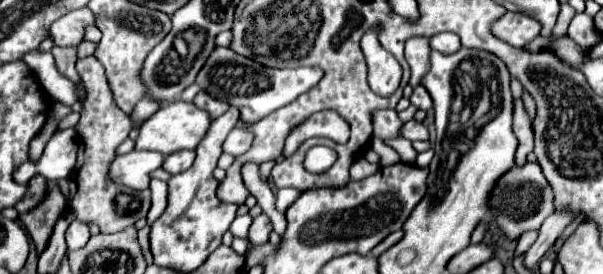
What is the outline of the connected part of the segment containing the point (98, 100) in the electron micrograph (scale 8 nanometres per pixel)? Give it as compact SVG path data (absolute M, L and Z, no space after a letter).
M86 56L76 62L76 70L86 86L86 98L80 120L74 126L78 136L78 160L74 166L74 172L68 176L70 182L70 210L80 222L94 222L98 224L102 234L120 232L122 228L128 228L136 224L142 216L150 210L150 190L136 192L132 188L122 188L122 184L114 184L110 180L110 164L116 158L116 148L128 138L128 132L132 130L130 120L120 108L116 108L112 90L106 84L104 68L98 62L96 56Z

